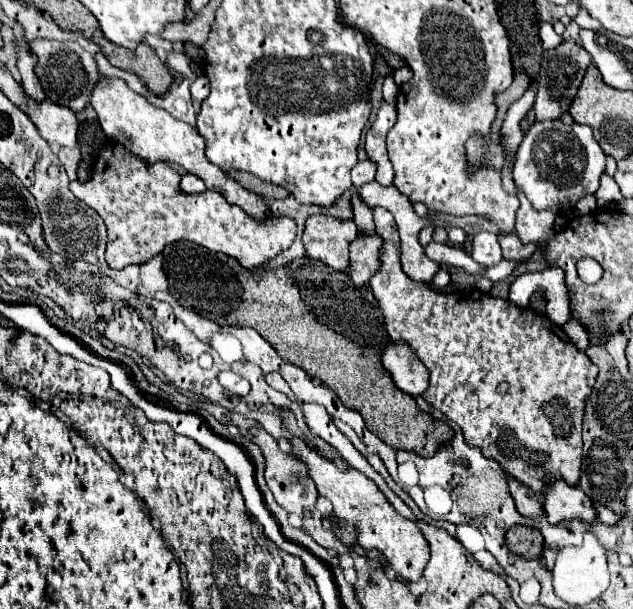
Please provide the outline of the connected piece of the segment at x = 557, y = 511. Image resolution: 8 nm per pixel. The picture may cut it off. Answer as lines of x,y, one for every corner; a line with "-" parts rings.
563,479
545,483
543,511
547,515
547,521
553,525
575,517
581,517
589,523
595,519
595,509
589,495
585,495
579,485
569,485

